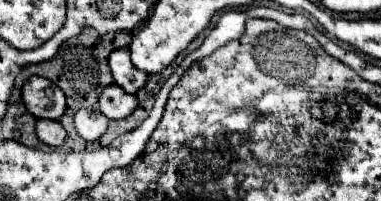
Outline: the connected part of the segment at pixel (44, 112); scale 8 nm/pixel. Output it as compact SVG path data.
M31 77L23 85L23 101L27 111L37 119L59 121L59 117L65 113L63 91L43 77Z

